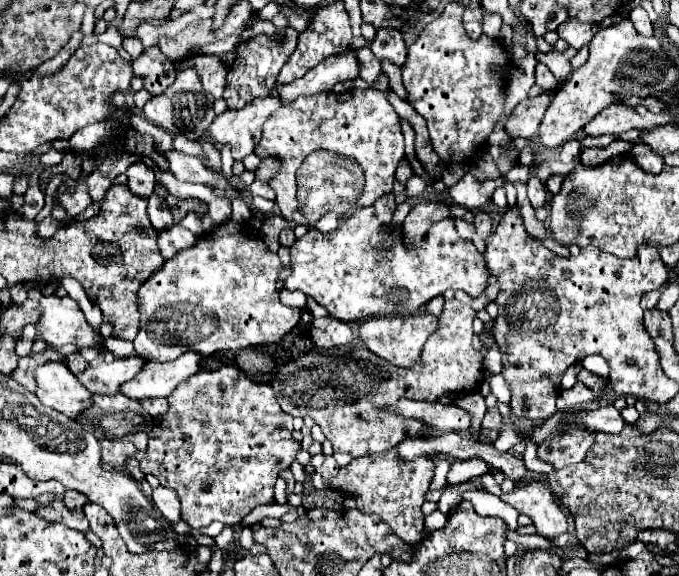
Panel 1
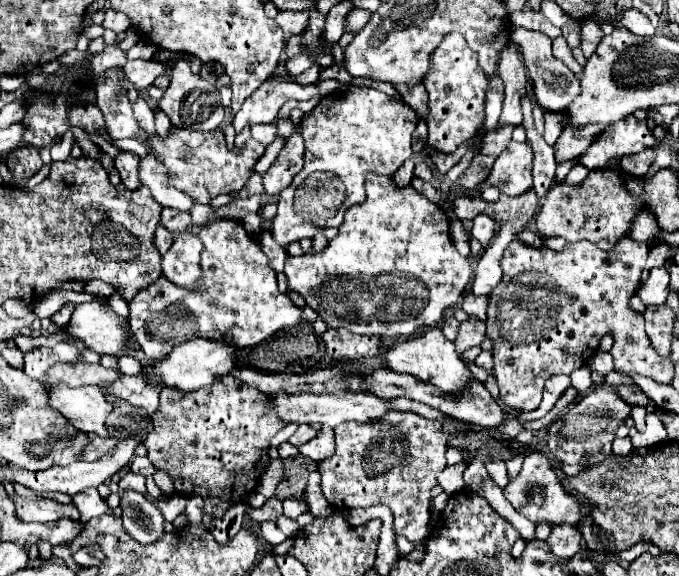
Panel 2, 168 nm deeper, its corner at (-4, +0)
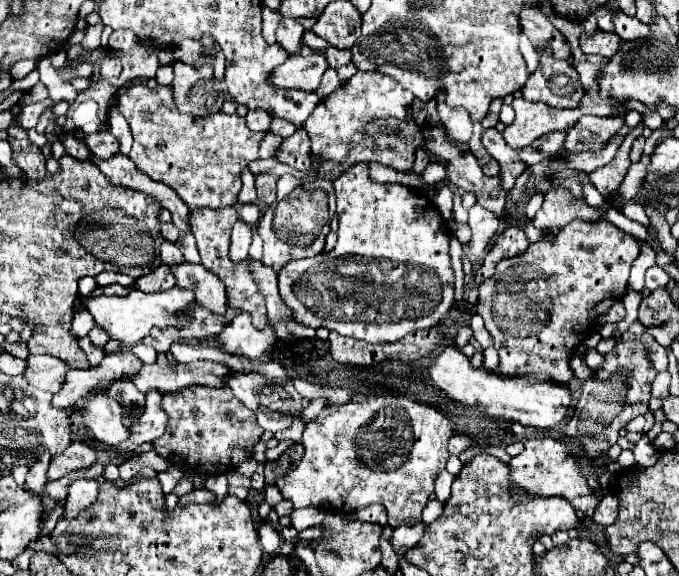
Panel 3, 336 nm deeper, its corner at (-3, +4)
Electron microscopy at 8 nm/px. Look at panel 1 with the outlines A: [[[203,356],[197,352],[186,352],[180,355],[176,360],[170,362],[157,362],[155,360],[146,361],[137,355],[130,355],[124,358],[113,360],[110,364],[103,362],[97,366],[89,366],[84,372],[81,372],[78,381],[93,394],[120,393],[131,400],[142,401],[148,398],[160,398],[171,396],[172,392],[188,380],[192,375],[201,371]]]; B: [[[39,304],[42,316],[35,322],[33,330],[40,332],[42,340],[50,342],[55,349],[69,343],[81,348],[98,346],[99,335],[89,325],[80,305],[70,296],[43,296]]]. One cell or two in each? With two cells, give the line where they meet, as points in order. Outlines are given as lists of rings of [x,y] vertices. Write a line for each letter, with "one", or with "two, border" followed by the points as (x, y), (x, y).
A: two, border (147, 361), (133, 377), (127, 379), (118, 387), (119, 392)
B: one

